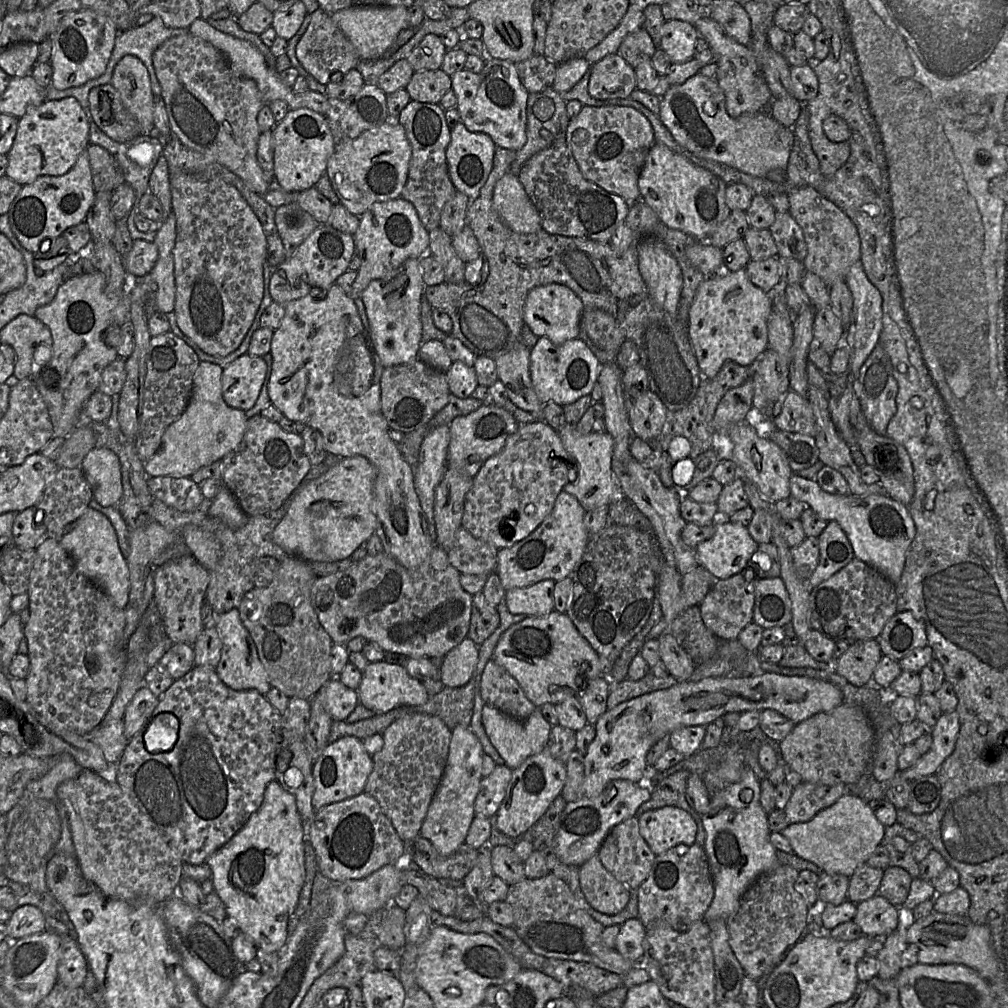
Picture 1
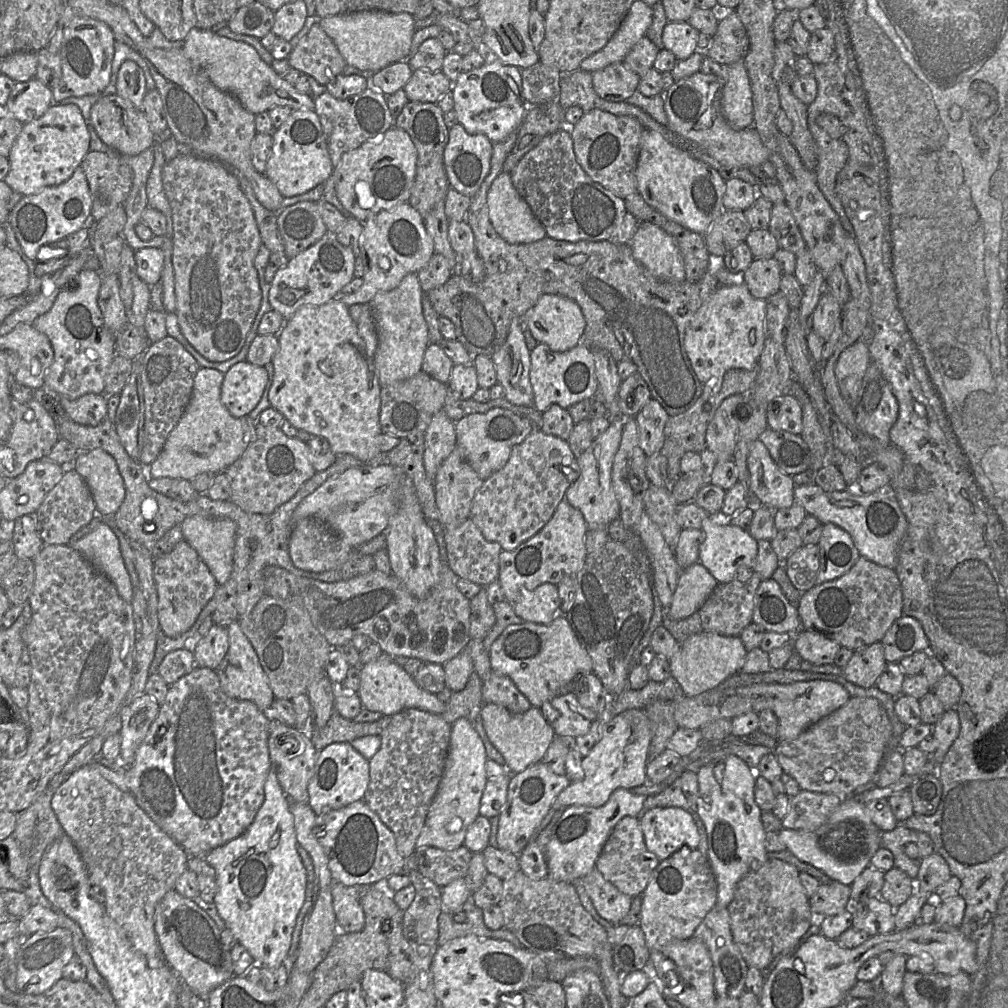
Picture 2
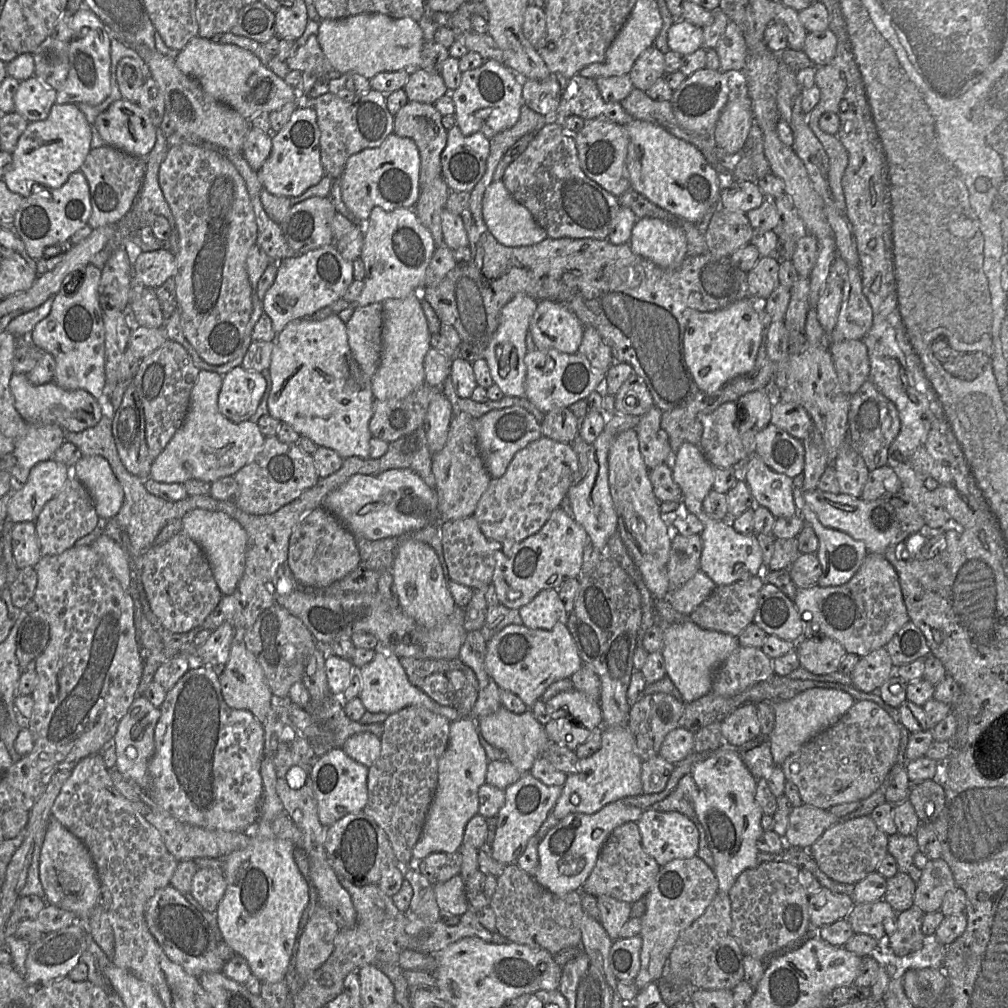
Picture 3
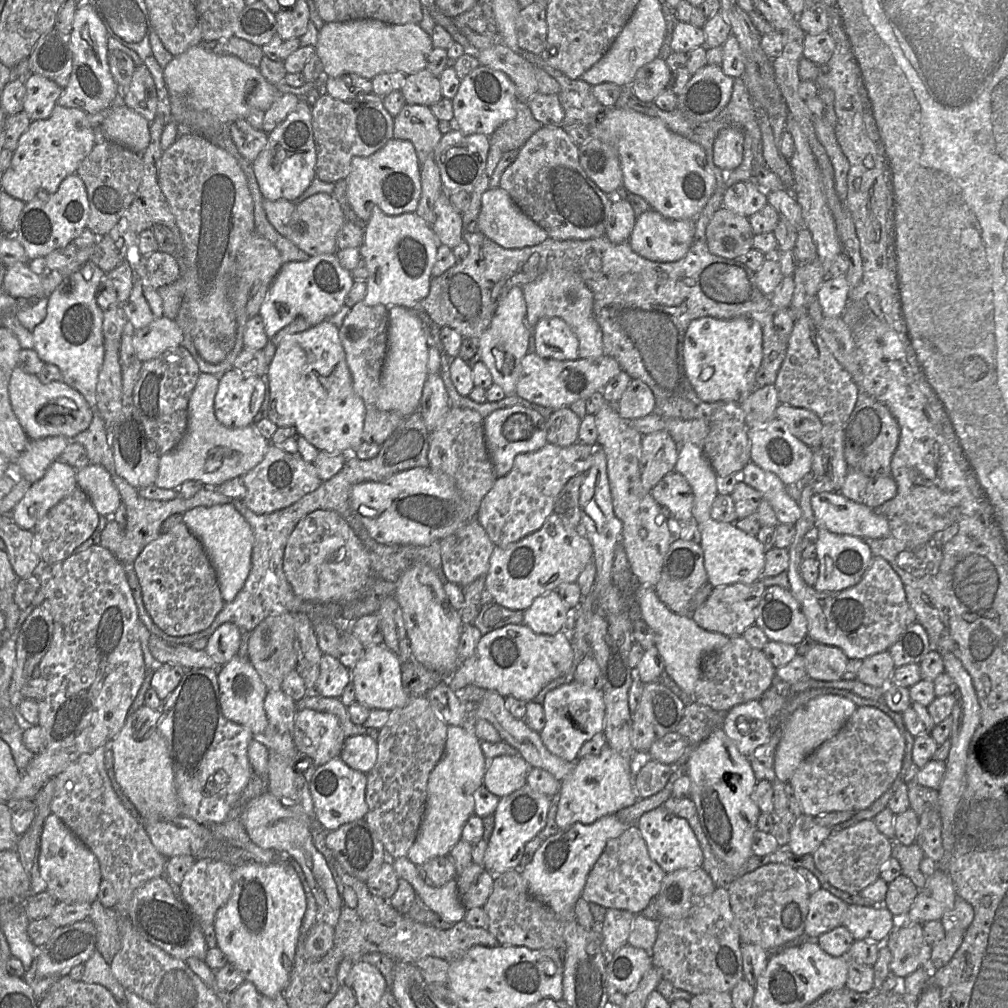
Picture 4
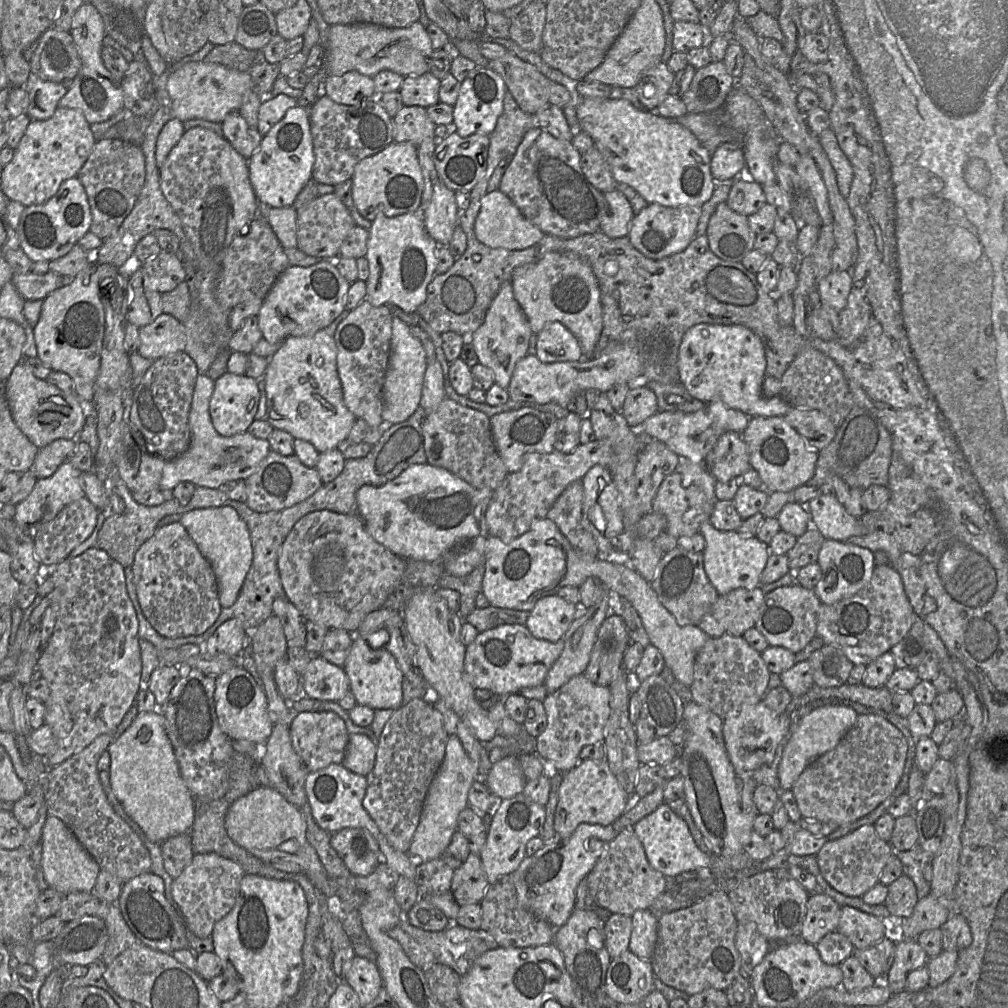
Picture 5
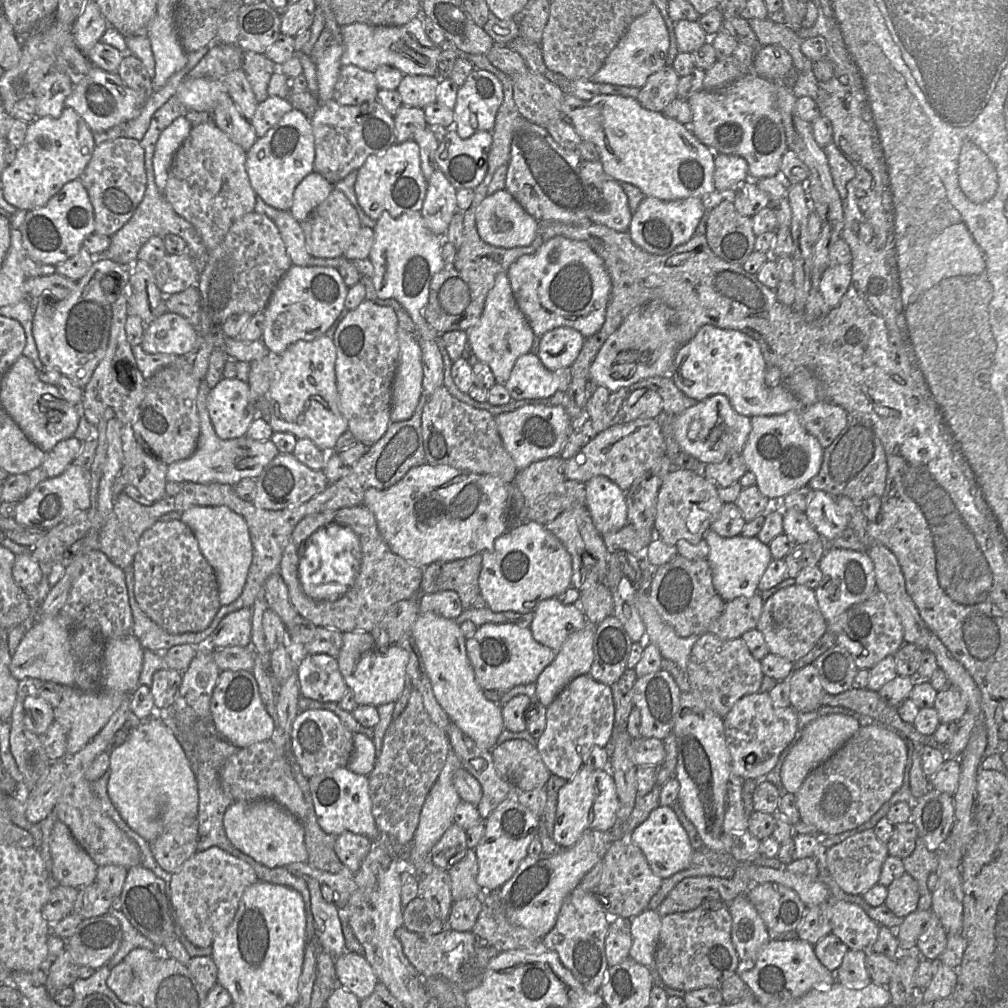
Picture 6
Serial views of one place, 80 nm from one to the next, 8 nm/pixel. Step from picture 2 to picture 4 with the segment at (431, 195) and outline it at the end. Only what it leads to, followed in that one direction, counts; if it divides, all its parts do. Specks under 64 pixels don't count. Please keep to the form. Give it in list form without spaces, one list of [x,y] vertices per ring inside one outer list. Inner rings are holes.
[[[406,104],[393,119],[393,138],[410,141],[421,165],[433,158],[443,136],[438,126],[439,121],[429,107]]]

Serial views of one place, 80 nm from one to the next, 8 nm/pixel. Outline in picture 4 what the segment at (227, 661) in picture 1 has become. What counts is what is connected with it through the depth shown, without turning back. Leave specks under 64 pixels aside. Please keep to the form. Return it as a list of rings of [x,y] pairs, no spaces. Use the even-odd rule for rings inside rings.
[[[237,655],[218,668],[219,701],[223,716],[234,723],[249,729],[254,737],[261,737],[268,725],[264,709],[267,688],[249,659],[241,659]]]

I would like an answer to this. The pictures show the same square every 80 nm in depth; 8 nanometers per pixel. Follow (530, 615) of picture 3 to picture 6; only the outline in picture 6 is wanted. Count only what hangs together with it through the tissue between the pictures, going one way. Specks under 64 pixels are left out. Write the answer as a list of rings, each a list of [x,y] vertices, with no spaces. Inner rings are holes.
[[[553,597],[540,602],[534,612],[530,630],[538,643],[559,651],[572,633],[588,624],[579,602],[564,605]]]

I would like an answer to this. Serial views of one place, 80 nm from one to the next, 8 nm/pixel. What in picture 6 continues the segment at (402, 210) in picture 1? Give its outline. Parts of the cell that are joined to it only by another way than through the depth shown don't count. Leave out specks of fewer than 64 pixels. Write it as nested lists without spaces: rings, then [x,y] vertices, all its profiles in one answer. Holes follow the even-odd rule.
[[[383,212],[373,231],[374,241],[369,259],[374,268],[371,279],[377,297],[396,300],[415,323],[418,339],[435,341],[438,332],[426,322],[422,312],[428,303],[431,279],[445,266],[441,257],[443,237],[428,228],[421,212],[407,212],[398,218]]]

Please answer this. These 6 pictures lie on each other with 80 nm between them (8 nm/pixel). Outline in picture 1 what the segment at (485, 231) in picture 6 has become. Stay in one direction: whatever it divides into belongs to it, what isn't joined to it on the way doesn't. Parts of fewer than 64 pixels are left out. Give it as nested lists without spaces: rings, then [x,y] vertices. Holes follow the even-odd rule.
[[[511,171],[499,179],[493,191],[493,206],[514,232],[532,234],[542,230],[541,218],[523,185]]]

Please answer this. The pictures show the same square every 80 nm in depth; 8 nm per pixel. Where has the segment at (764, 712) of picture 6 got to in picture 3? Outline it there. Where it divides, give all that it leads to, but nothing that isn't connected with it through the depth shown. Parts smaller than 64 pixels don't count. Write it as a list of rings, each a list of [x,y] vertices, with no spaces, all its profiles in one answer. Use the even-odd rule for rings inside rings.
[[[747,703],[737,708],[721,723],[721,731],[725,742],[736,748],[762,735],[757,705]]]

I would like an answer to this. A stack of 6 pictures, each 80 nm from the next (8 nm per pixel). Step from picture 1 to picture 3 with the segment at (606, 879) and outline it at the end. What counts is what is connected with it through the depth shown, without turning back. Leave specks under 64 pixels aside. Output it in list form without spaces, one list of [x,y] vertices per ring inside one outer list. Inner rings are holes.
[[[607,895],[596,897],[601,914],[600,924],[612,941],[619,939],[623,925],[631,918],[631,904]]]

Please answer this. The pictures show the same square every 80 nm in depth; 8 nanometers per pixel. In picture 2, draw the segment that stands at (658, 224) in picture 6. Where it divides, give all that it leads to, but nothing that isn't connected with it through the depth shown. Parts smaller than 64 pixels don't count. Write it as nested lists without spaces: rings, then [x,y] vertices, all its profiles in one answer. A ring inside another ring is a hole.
[[[640,222],[630,241],[633,257],[653,275],[685,280],[684,261],[676,240],[661,227]]]

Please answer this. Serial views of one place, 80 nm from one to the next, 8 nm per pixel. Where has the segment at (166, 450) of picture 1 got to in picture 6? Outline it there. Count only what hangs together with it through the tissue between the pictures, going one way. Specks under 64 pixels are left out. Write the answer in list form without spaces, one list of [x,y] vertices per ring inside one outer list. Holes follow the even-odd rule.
[[[202,380],[197,395],[197,411],[200,423],[200,435],[195,452],[188,458],[167,466],[166,480],[193,483],[222,483],[234,486],[243,479],[256,479],[266,466],[279,454],[275,444],[270,440],[257,441],[246,435],[223,440],[217,436],[207,410],[207,396],[211,388]]]

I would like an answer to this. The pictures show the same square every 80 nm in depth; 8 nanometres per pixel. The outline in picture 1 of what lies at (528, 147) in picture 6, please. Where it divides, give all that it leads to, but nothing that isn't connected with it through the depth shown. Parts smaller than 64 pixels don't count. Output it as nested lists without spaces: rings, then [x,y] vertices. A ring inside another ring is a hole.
[[[566,139],[532,156],[522,166],[518,179],[538,211],[542,229],[549,234],[609,242],[629,210],[630,203],[623,198],[584,178]]]

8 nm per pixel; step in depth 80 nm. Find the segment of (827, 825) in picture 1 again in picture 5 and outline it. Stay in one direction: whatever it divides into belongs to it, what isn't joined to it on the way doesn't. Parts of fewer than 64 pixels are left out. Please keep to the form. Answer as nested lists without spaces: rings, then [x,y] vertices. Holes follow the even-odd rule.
[[[868,824],[836,840],[827,840],[816,854],[816,859],[821,874],[834,889],[848,896],[861,897],[879,882],[881,872],[892,853],[890,843],[878,836],[874,825]]]

